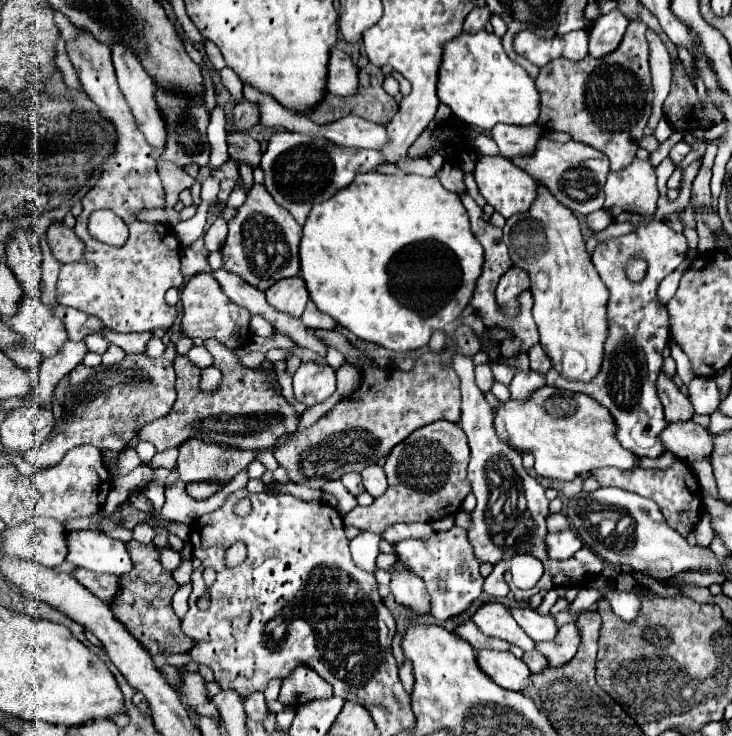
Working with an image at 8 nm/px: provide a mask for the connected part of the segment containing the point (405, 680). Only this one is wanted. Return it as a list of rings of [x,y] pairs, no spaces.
[[[404,660],[402,668],[400,668],[400,680],[402,680],[402,684],[404,684],[406,692],[410,694],[410,692],[412,692],[412,684],[414,684],[414,678],[412,678],[412,668],[410,668],[408,660]]]

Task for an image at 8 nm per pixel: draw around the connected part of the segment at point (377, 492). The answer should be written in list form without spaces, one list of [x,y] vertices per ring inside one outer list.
[[[372,464],[372,466],[364,468],[362,470],[362,484],[370,496],[374,496],[374,498],[382,496],[386,492],[386,474],[384,474],[382,466]]]

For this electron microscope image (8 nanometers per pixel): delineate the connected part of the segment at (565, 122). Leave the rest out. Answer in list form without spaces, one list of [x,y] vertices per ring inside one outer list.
[[[630,20],[628,30],[620,42],[620,46],[604,56],[604,58],[592,58],[586,56],[578,62],[568,60],[568,58],[556,58],[544,68],[540,68],[540,76],[536,78],[536,88],[540,92],[540,116],[538,116],[538,126],[542,130],[558,130],[566,132],[572,136],[572,140],[584,142],[602,154],[608,156],[610,160],[610,170],[620,172],[626,168],[640,146],[642,132],[648,124],[650,112],[652,112],[652,78],[650,78],[650,68],[648,68],[648,42],[646,42],[646,30],[648,26],[640,20]]]

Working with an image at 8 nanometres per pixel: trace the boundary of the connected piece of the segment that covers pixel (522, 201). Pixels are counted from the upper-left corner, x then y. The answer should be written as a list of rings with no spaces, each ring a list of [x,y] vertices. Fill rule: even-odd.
[[[480,156],[474,166],[474,178],[478,184],[480,194],[486,198],[490,206],[494,206],[496,212],[500,212],[504,218],[510,218],[516,212],[526,212],[536,198],[536,180],[514,166],[504,156]]]

